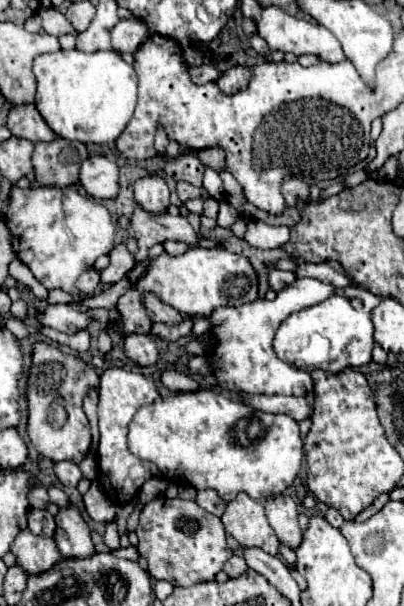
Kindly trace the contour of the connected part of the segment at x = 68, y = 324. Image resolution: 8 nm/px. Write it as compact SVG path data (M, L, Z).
M48 305L44 313L40 313L40 321L46 327L52 327L62 333L78 333L88 327L88 323L94 321L90 311L78 311L70 305Z

